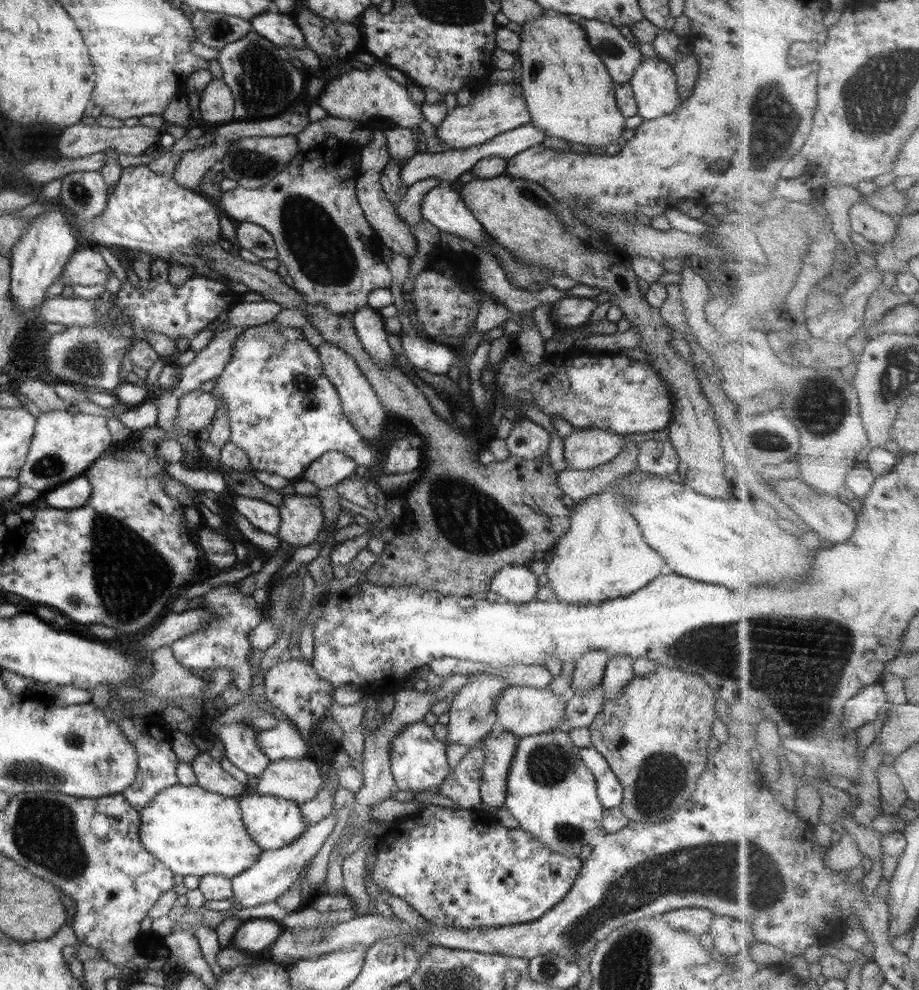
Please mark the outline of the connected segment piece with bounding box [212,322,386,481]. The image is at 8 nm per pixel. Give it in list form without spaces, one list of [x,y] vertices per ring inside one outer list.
[[[268,322],[266,324],[247,328],[233,344],[231,359],[228,361],[228,364],[226,364],[226,368],[224,368],[221,372],[218,379],[214,381],[215,387],[212,391],[212,396],[214,396],[217,406],[226,406],[231,442],[248,455],[252,472],[270,472],[270,474],[278,474],[278,476],[282,476],[282,478],[287,478],[289,481],[295,481],[299,478],[301,472],[306,470],[312,462],[315,462],[318,458],[320,458],[320,456],[323,456],[328,452],[340,452],[352,459],[356,465],[364,467],[372,468],[378,464],[382,464],[384,466],[384,462],[386,462],[386,452],[377,452],[377,450],[370,449],[370,447],[368,447],[368,445],[366,445],[361,439],[360,434],[356,432],[356,428],[352,426],[348,417],[344,415],[340,396],[338,395],[336,388],[332,385],[332,382],[330,382],[326,374],[324,374],[323,364],[320,360],[318,349],[316,347],[312,347],[312,345],[304,339],[301,329],[288,328],[287,326],[278,324],[277,322]]]

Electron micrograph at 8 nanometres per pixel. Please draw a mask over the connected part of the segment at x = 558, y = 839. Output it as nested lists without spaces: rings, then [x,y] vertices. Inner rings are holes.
[[[559,728],[549,733],[518,737],[507,776],[505,804],[516,818],[520,829],[529,832],[552,852],[562,856],[579,856],[593,845],[603,831],[604,805],[597,793],[597,782],[580,758],[579,748],[570,740],[567,732]]]

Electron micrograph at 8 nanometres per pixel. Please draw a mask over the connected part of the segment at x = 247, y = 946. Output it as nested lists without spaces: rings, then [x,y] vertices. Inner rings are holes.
[[[251,918],[244,920],[232,936],[230,946],[241,952],[259,954],[281,936],[282,928],[274,919]]]

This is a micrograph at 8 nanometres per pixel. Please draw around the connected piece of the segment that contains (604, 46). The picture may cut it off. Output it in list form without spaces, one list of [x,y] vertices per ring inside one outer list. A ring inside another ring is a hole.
[[[582,18],[576,21],[588,36],[592,51],[604,61],[613,82],[627,83],[644,58],[637,43],[628,42],[613,24]]]

